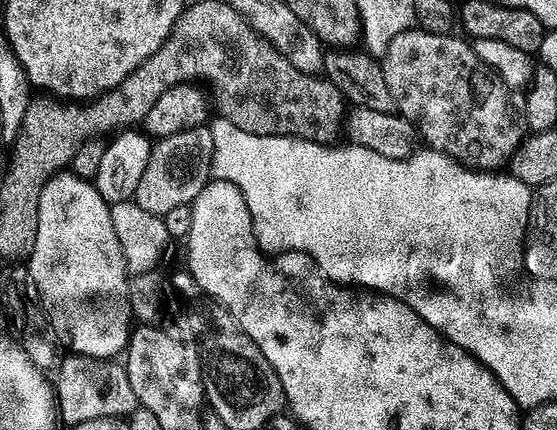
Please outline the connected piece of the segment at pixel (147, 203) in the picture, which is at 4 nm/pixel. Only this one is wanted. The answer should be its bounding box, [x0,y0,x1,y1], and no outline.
[134,124,214,217]

